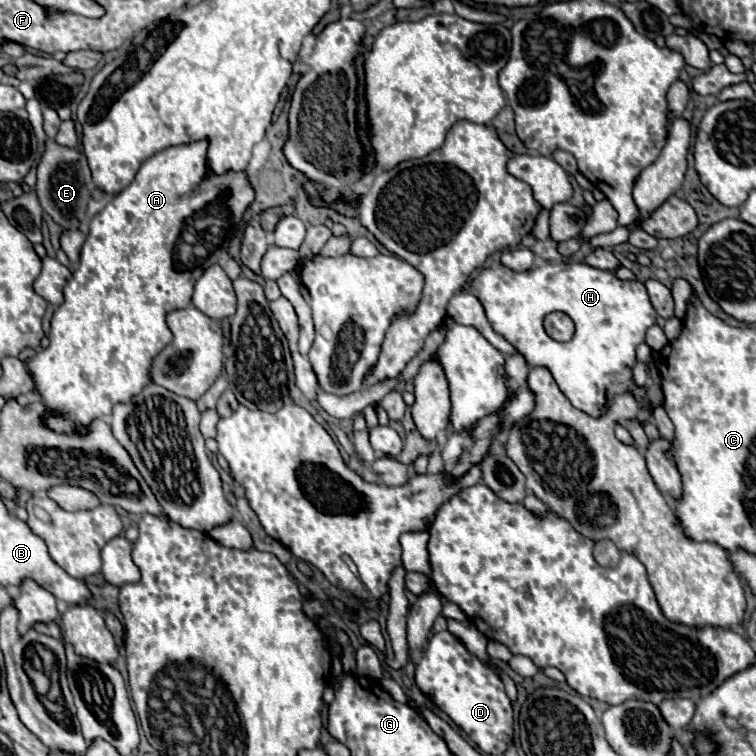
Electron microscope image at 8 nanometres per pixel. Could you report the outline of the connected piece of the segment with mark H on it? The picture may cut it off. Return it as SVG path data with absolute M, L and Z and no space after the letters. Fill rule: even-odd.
M542 262L540 266L526 272L516 272L500 264L496 268L480 270L472 280L470 290L482 302L494 332L504 336L526 358L530 366L548 368L558 388L572 402L572 406L590 416L604 414L606 404L614 394L632 388L636 346L644 342L646 330L656 324L658 316L642 282L622 282L614 276L614 272L592 268L584 262ZM554 310L562 310L574 320L576 332L570 342L556 342L546 334L542 322Z

